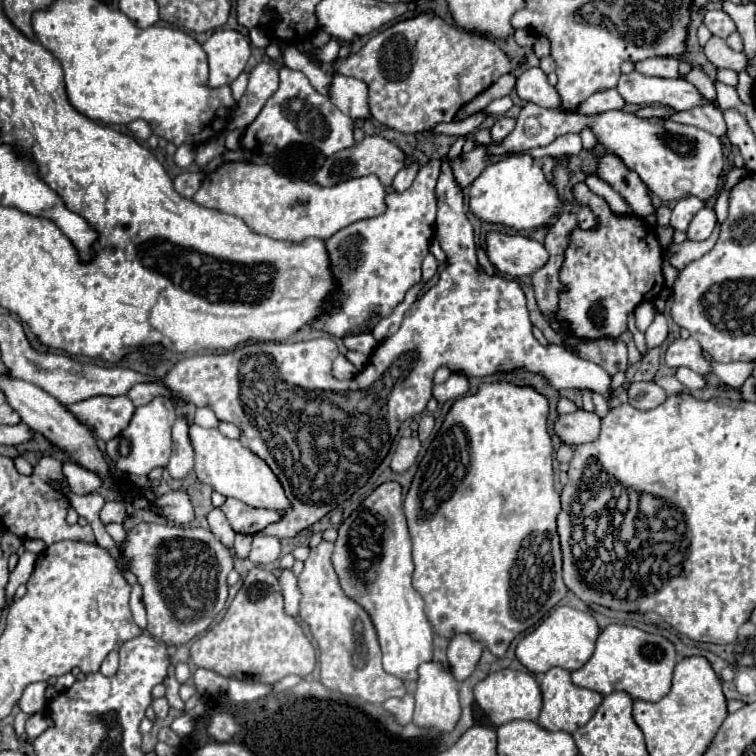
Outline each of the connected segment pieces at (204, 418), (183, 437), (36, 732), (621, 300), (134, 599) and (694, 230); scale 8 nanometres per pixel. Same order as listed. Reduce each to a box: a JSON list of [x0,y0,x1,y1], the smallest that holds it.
[[195,408,219,428],[167,418,193,478],[27,712,53,740],[559,184,665,338],[131,586,147,630],[687,208,717,242]]

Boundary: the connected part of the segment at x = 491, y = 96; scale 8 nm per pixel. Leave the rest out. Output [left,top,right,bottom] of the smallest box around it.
[455,74,517,120]

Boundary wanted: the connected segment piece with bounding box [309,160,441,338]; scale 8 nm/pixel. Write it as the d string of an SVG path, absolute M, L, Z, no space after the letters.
M429 160L405 192L393 192L385 198L385 214L353 222L325 240L329 266L337 284L327 300L335 302L337 308L335 312L327 310L317 316L309 324L311 328L335 338L371 332L381 318L387 318L403 302L405 292L421 282L421 262L429 254L429 244L435 236L435 184L439 170L441 160Z

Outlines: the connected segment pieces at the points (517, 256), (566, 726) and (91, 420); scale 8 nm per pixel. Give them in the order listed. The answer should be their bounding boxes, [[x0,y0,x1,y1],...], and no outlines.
[[487,232,549,276],[537,668,603,732],[69,396,135,442]]

